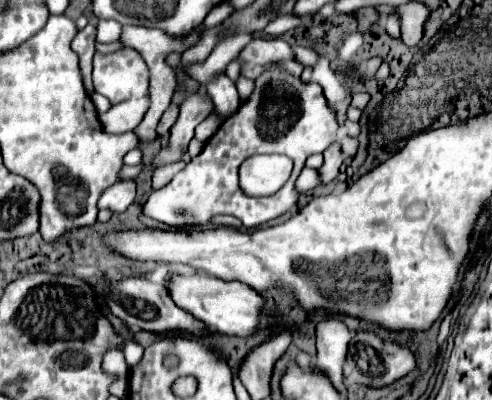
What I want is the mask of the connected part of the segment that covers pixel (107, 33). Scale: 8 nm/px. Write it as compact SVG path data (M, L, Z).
M100 20L98 22L98 42L118 42L122 36L122 26L114 20Z

